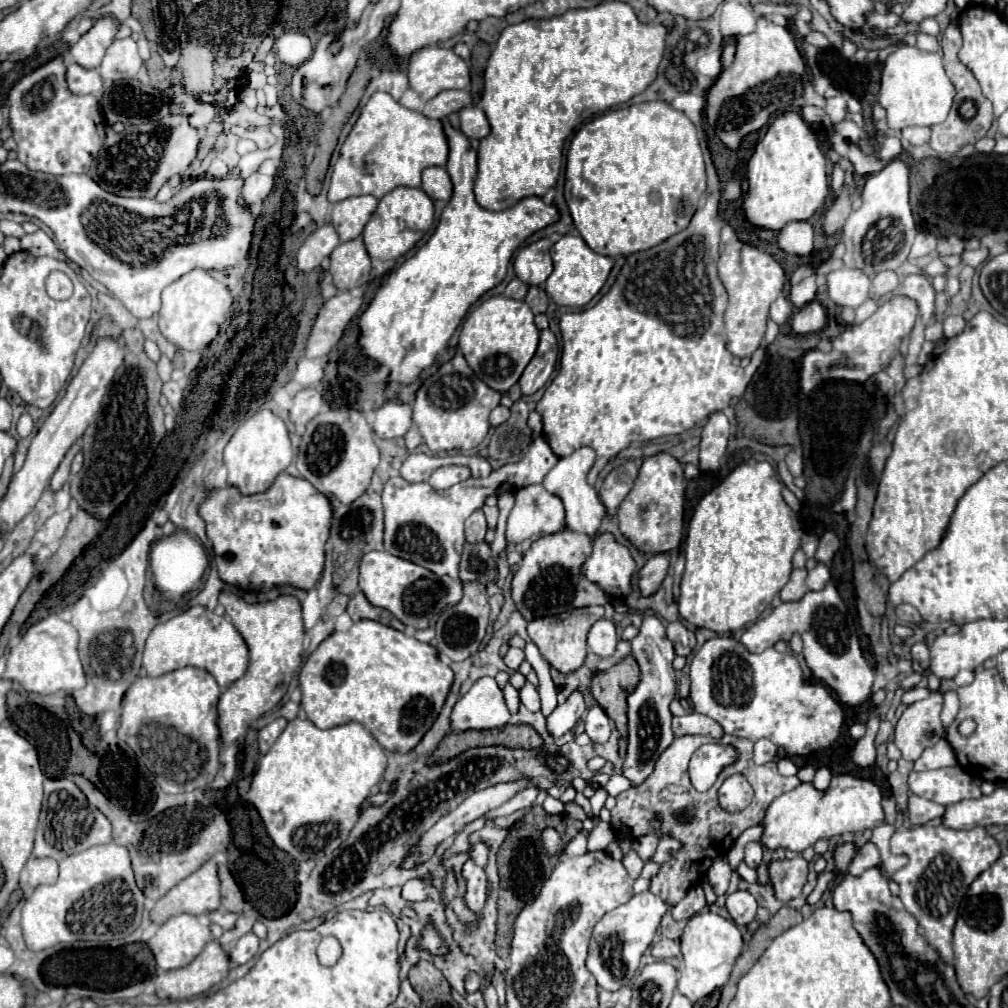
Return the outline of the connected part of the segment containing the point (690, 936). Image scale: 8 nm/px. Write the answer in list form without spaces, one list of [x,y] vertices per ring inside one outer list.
[[[706,911],[696,913],[688,919],[684,933],[682,933],[682,955],[684,955],[684,969],[680,971],[678,991],[692,1001],[698,1001],[710,995],[716,989],[722,989],[730,977],[734,961],[742,953],[742,933],[734,921],[726,921],[718,913]]]

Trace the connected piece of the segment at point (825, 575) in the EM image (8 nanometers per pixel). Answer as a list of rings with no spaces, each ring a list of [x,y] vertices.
[[[818,563],[812,571],[808,571],[808,579],[806,579],[808,589],[818,591],[818,589],[822,589],[828,581],[830,581],[830,569],[828,569],[824,563]]]

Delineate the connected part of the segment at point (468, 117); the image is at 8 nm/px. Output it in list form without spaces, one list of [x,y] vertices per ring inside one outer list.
[[[472,105],[472,107],[464,107],[460,111],[460,129],[470,139],[482,139],[490,133],[490,123],[488,123],[484,111]]]

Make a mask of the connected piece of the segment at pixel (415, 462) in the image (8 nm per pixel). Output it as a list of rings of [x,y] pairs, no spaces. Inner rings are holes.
[[[412,453],[402,469],[400,475],[410,481],[410,483],[420,483],[420,481],[428,481],[430,475],[442,467],[442,465],[468,465],[470,457],[464,455],[448,455],[448,457],[438,457],[438,455],[424,455],[424,453]]]

